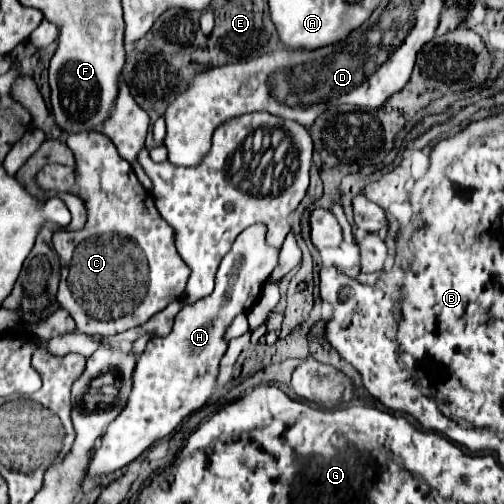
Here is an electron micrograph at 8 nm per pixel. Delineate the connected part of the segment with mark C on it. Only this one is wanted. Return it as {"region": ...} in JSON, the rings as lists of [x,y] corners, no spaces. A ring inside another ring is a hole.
{"region":[[[90,130],[90,132],[70,134],[66,138],[66,144],[70,146],[70,150],[74,150],[76,166],[68,168],[58,164],[46,164],[36,174],[36,184],[42,190],[70,192],[82,198],[88,210],[88,220],[82,230],[54,232],[52,242],[62,262],[62,278],[60,278],[56,300],[62,308],[70,312],[78,330],[82,330],[84,334],[114,336],[146,324],[156,312],[164,310],[170,302],[180,300],[186,288],[186,280],[190,276],[190,268],[180,258],[174,246],[174,240],[176,240],[174,228],[166,224],[166,220],[162,220],[162,216],[154,206],[152,194],[142,188],[130,164],[118,154],[114,142],[108,136],[100,132],[94,134],[94,130]]]}

